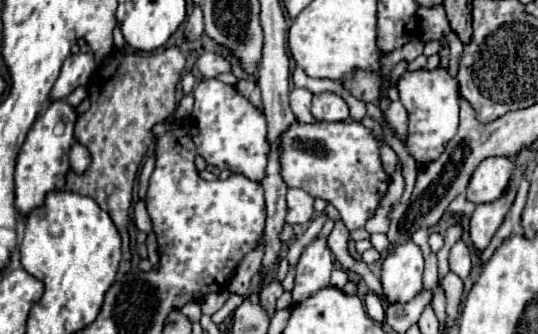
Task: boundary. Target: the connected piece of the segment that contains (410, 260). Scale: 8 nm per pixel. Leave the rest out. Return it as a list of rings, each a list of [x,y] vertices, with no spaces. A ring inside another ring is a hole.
[[[410,240],[404,246],[390,248],[390,254],[382,262],[382,286],[391,303],[406,303],[413,299],[423,287],[424,260],[420,248]]]

